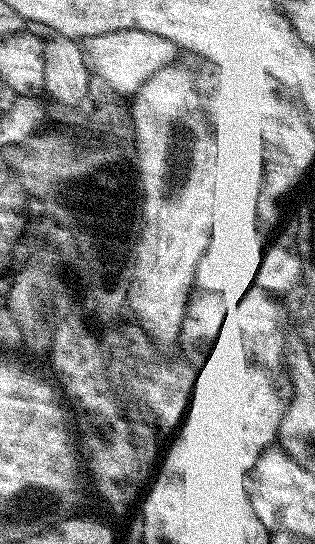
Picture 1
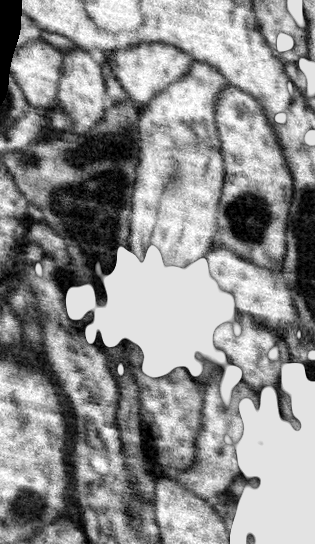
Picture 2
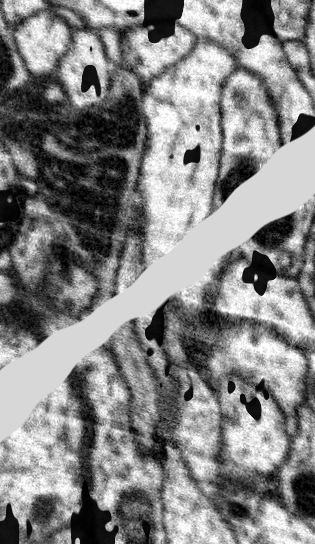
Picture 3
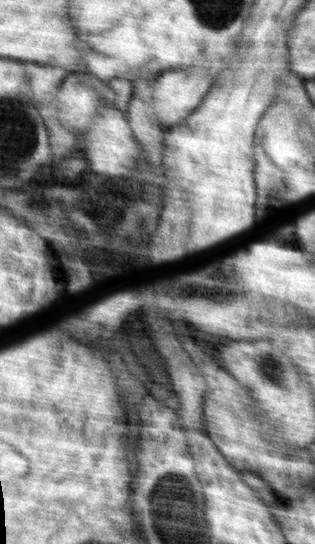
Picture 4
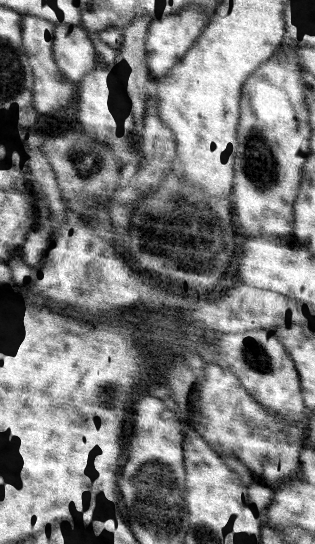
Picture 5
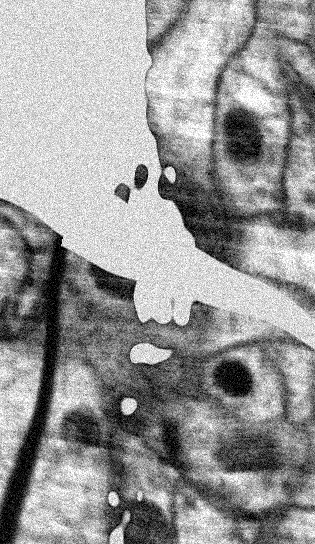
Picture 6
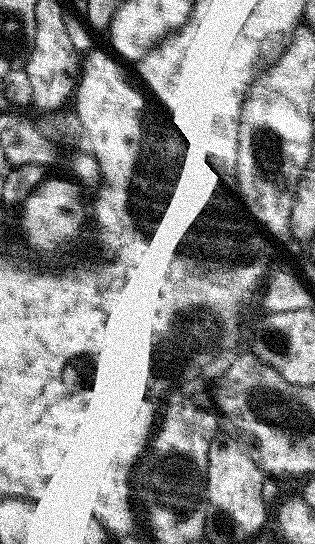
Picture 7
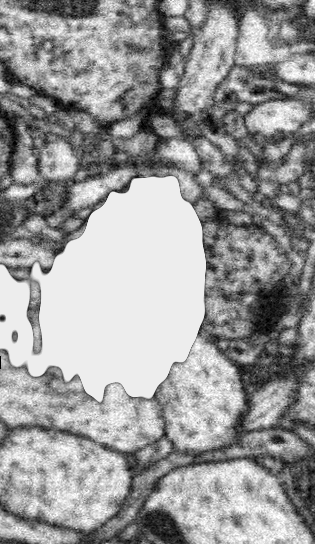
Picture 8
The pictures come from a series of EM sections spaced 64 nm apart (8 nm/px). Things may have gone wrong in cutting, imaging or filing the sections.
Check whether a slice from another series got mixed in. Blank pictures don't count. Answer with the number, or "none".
8

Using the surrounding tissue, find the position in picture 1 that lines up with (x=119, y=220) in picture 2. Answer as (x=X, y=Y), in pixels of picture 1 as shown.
(x=136, y=214)

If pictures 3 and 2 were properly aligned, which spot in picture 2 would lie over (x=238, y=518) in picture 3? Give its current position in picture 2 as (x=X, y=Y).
(x=229, y=505)

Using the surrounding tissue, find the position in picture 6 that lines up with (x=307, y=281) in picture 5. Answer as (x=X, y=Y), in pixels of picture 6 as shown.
(x=299, y=263)

